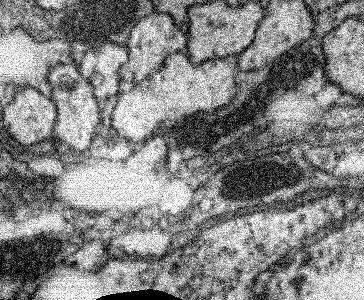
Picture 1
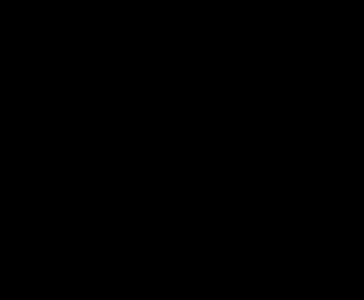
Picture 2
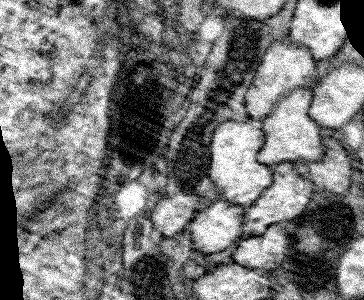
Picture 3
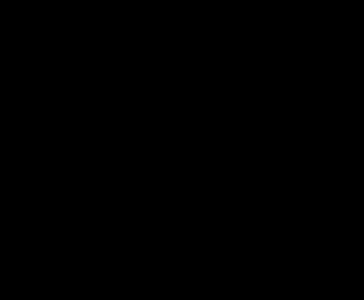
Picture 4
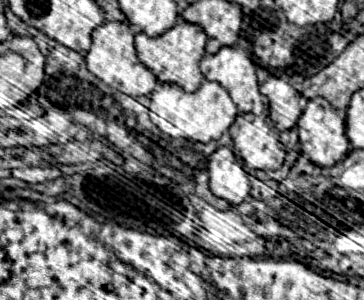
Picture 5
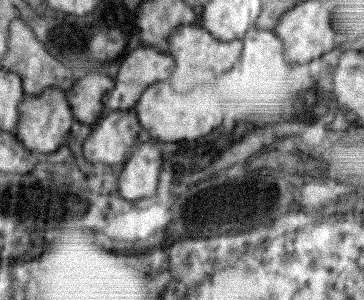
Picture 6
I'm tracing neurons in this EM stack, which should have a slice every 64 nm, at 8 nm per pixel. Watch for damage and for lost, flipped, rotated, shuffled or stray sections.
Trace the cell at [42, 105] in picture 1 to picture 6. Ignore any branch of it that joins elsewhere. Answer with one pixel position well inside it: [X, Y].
[0, 92]

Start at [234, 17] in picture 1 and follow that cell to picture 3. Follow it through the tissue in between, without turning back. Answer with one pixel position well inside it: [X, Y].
[290, 135]

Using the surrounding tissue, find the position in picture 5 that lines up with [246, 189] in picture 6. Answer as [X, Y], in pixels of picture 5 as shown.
[119, 181]

